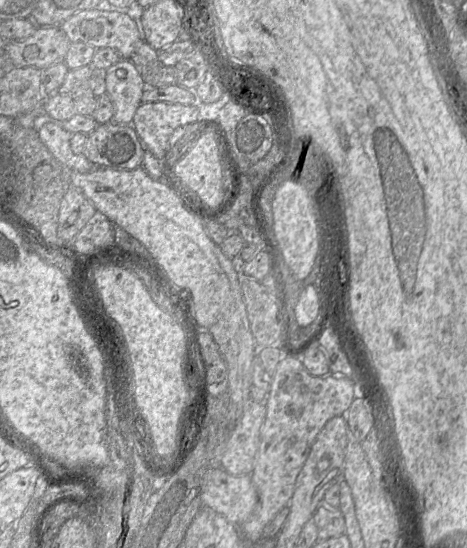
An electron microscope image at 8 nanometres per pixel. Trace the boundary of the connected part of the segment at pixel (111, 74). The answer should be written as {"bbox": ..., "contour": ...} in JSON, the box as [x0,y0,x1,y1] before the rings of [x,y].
{"bbox":[101,59,147,125],"contour":[[[122,59],[101,72],[101,90],[108,94],[114,108],[112,121],[132,125],[134,114],[147,87],[144,77],[129,59]]]}

